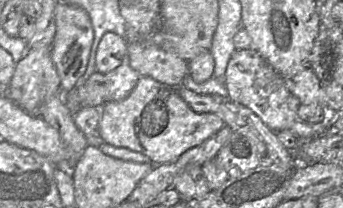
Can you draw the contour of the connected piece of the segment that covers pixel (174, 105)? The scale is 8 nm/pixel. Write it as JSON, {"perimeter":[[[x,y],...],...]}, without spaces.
{"perimeter":[[[140,76],[136,87],[121,101],[105,102],[101,107],[99,133],[110,145],[125,147],[147,156],[155,165],[177,160],[187,150],[218,133],[225,123],[213,113],[197,113],[170,87],[148,76]]]}

